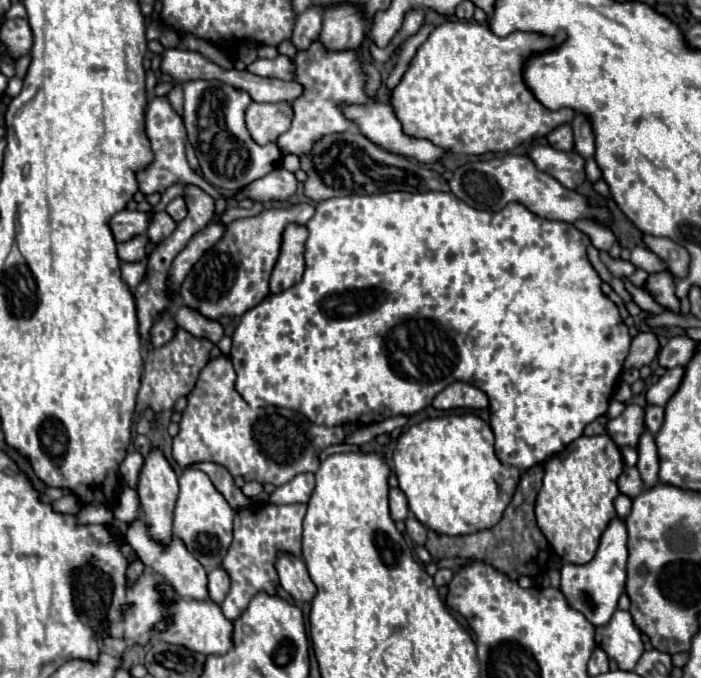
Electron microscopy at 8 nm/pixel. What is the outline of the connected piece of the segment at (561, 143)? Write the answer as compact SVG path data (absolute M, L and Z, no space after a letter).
M562 124L558 128L554 128L548 136L546 136L548 144L552 148L558 148L558 150L564 150L564 152L570 152L574 148L574 142L572 142L572 128L570 124Z

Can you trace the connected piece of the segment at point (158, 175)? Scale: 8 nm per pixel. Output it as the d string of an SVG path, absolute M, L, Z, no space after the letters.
M152 98L150 100L148 110L146 110L146 136L148 136L150 144L152 144L154 162L146 170L138 172L140 192L144 192L144 194L164 192L172 184L182 182L182 184L193 184L200 187L215 200L221 197L221 194L215 190L215 187L201 176L196 176L192 172L192 168L188 166L188 160L186 160L186 140L188 140L188 134L186 134L186 128L184 128L184 120L182 120L182 116L178 112L174 112L174 108L170 106L168 98Z

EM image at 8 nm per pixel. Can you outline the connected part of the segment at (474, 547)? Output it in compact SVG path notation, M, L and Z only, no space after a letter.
M544 462L532 466L526 470L520 478L520 484L516 488L516 494L512 502L508 504L502 520L486 530L478 530L474 534L466 536L444 536L434 530L428 530L426 538L426 550L432 554L432 558L452 558L452 556L464 556L464 558L478 558L484 560L486 564L498 568L500 572L506 572L510 578L518 576L536 576L538 572L548 568L550 562L550 546L540 532L536 518L534 518L534 500L536 494L542 486L542 476L544 476Z

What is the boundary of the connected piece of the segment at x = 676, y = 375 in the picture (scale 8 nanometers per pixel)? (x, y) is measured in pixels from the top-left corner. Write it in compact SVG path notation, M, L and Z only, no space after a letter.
M678 366L678 368L672 368L672 370L666 370L666 374L648 388L646 392L646 402L648 404L656 404L656 406L664 406L670 396L678 390L678 384L682 380L682 374L684 374L684 368Z

